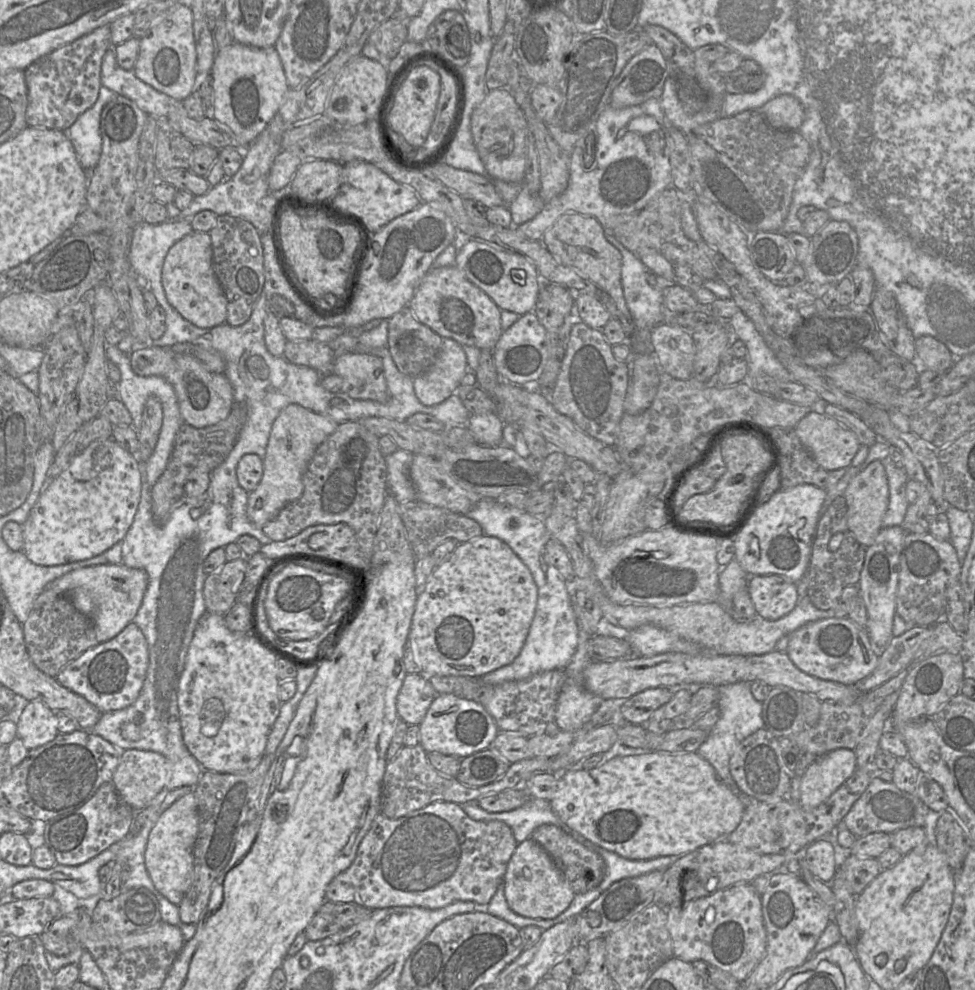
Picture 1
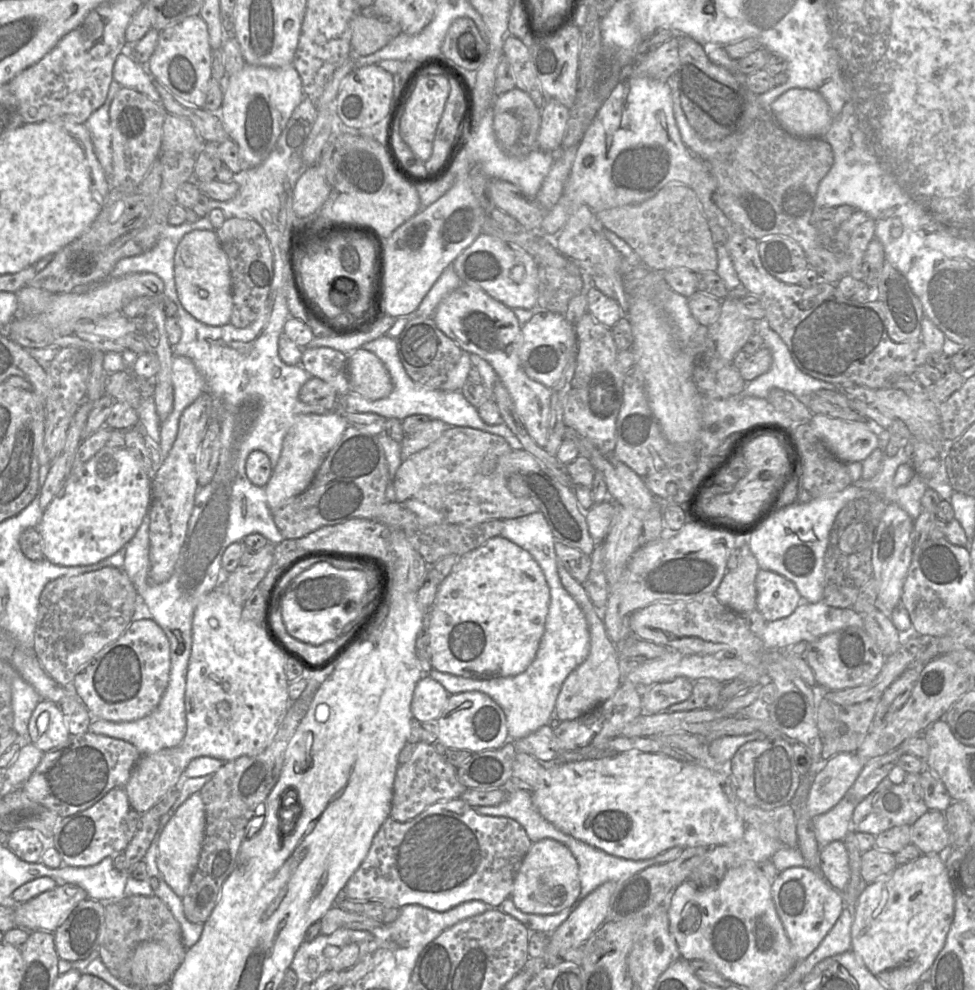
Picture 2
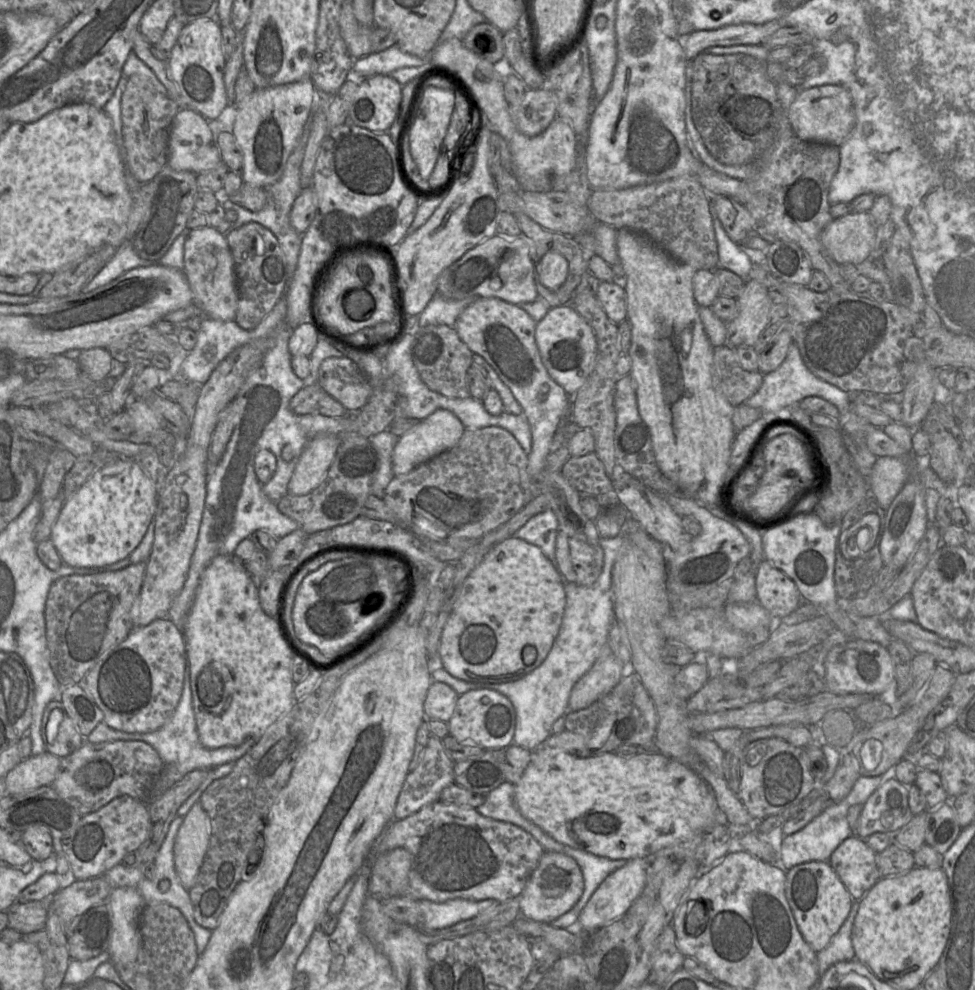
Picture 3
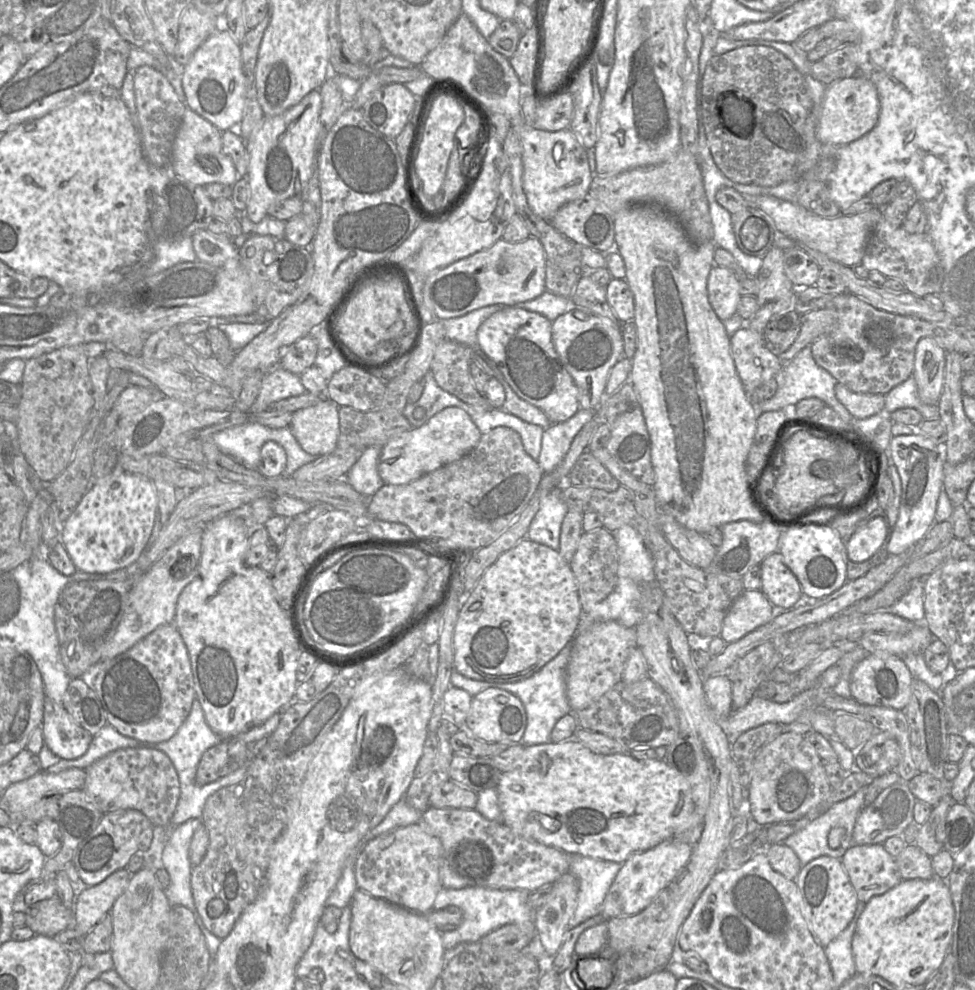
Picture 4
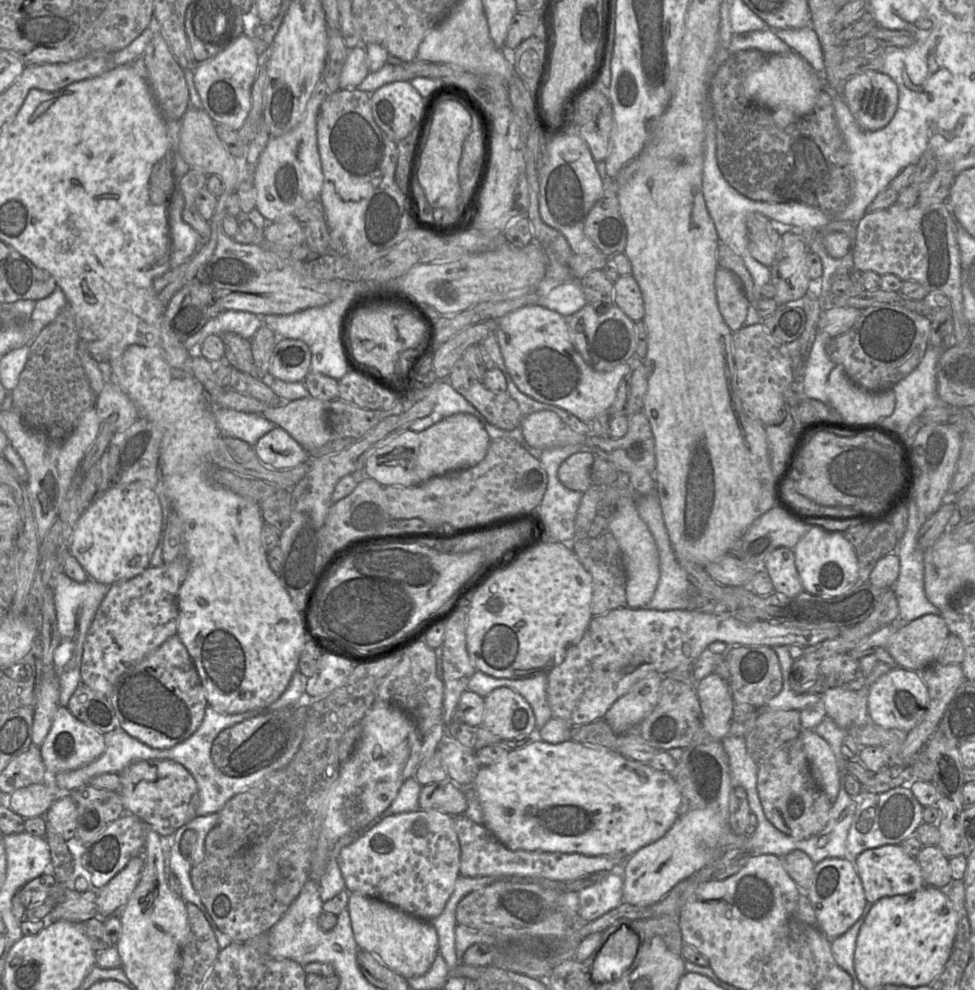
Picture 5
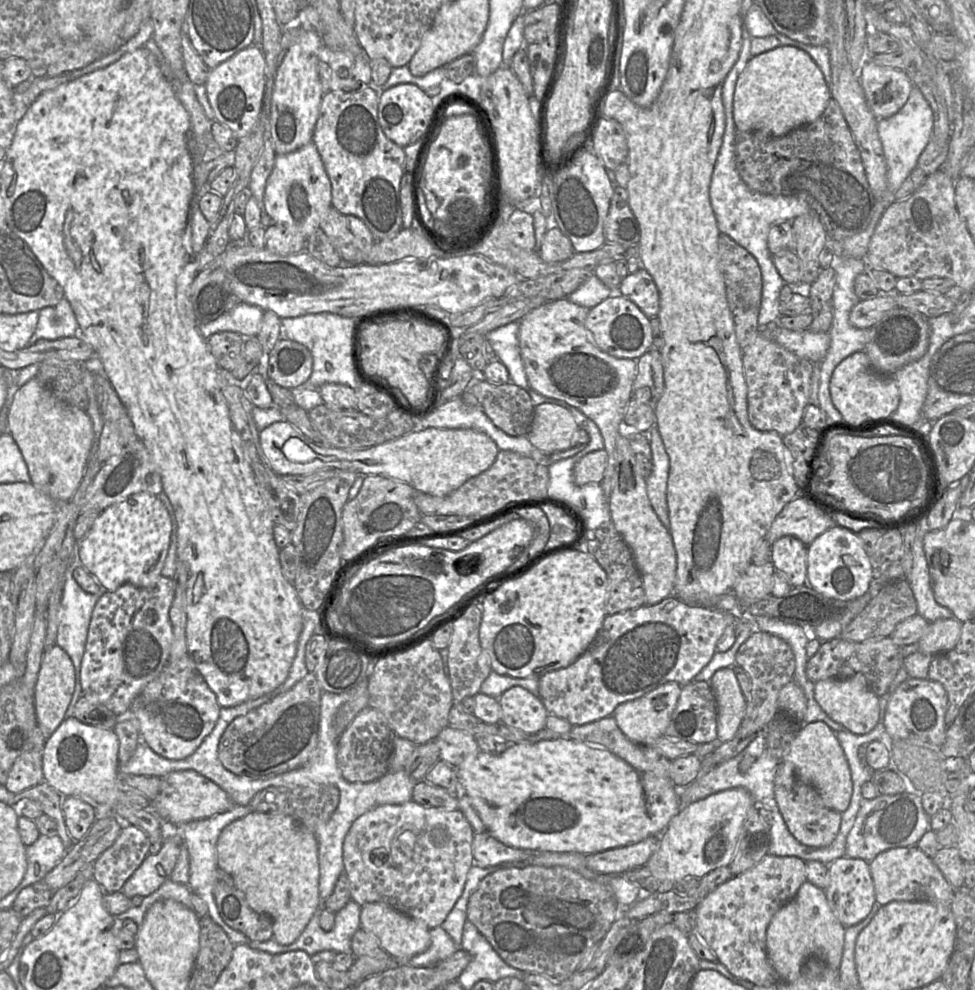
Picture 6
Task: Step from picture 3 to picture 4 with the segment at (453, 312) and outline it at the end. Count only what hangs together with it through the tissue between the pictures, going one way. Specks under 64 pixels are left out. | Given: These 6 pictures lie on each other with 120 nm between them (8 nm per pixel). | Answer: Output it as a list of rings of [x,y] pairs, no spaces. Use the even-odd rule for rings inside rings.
[[[502,304],[485,306],[462,316],[441,320],[447,339],[479,349],[477,344],[477,331],[480,325],[492,314],[506,307]]]

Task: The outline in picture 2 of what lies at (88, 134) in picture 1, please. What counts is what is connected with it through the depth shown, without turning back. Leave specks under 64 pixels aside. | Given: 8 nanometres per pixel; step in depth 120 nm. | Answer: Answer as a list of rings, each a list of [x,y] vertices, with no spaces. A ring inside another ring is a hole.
[[[113,80],[109,86],[105,102],[84,123],[90,133],[96,157],[107,178],[112,173],[112,131],[109,109],[114,97],[121,88],[122,86]]]

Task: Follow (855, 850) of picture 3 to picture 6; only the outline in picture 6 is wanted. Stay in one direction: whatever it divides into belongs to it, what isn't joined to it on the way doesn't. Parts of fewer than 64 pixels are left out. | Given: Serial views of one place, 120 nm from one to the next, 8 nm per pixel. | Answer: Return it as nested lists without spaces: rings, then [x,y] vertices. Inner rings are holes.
[[[916,845],[891,848],[879,853],[869,862],[874,882],[876,902],[881,906],[892,901],[925,901],[950,906],[954,888],[948,883],[942,872]]]

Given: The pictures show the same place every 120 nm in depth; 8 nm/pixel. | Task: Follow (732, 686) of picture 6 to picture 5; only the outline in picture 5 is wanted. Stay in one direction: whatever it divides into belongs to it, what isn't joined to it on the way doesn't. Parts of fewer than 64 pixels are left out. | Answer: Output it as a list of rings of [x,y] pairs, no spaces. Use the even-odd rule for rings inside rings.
[[[713,672],[697,682],[697,695],[702,727],[713,739],[722,741],[733,721],[734,704],[729,684]]]

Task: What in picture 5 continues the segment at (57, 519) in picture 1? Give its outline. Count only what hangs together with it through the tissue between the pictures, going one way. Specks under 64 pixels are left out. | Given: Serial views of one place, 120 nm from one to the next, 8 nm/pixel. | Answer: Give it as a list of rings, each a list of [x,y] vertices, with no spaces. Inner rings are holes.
[[[143,483],[112,487],[79,518],[69,551],[90,579],[112,586],[141,574],[150,566],[161,537],[162,523],[162,508],[153,489]]]

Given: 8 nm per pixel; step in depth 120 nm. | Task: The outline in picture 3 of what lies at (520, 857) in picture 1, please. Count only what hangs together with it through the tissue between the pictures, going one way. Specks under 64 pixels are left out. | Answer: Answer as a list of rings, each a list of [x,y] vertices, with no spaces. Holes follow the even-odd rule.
[[[545,851],[518,896],[520,913],[527,919],[551,924],[578,902],[583,889],[583,875],[576,860],[563,853]]]

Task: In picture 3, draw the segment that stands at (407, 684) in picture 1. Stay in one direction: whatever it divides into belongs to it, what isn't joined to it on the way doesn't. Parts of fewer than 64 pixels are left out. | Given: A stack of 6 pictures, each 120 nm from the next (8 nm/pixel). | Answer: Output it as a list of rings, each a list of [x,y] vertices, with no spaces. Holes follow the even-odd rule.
[[[432,681],[424,701],[426,719],[448,722],[454,713],[458,697],[449,685]]]

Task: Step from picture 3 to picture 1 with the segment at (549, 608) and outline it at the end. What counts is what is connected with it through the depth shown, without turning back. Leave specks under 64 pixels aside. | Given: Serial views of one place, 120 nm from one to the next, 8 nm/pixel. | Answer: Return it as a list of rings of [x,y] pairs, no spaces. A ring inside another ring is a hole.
[[[482,535],[458,543],[449,560],[435,567],[417,597],[408,642],[422,675],[482,677],[510,664],[524,646],[537,599],[538,588],[529,568],[504,541]]]

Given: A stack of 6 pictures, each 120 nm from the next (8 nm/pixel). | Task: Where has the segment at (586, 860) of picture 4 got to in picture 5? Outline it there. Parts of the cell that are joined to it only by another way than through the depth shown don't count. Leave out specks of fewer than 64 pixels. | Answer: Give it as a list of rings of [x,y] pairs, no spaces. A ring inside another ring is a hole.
[[[621,867],[607,872],[597,883],[577,892],[578,915],[592,921],[623,903],[623,876]]]

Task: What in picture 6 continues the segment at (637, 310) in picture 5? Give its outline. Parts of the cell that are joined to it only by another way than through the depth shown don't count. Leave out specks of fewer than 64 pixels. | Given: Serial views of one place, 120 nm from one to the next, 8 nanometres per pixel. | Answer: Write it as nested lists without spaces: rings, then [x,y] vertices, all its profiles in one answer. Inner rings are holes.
[[[641,268],[621,279],[617,293],[636,304],[648,317],[659,313],[659,292],[651,275]]]

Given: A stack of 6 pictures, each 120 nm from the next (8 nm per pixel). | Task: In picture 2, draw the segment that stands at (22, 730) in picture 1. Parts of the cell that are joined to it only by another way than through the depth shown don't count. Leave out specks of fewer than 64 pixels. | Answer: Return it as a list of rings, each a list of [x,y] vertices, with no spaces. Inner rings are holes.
[[[48,700],[38,703],[28,729],[32,743],[42,752],[63,746],[71,736],[59,704]]]

